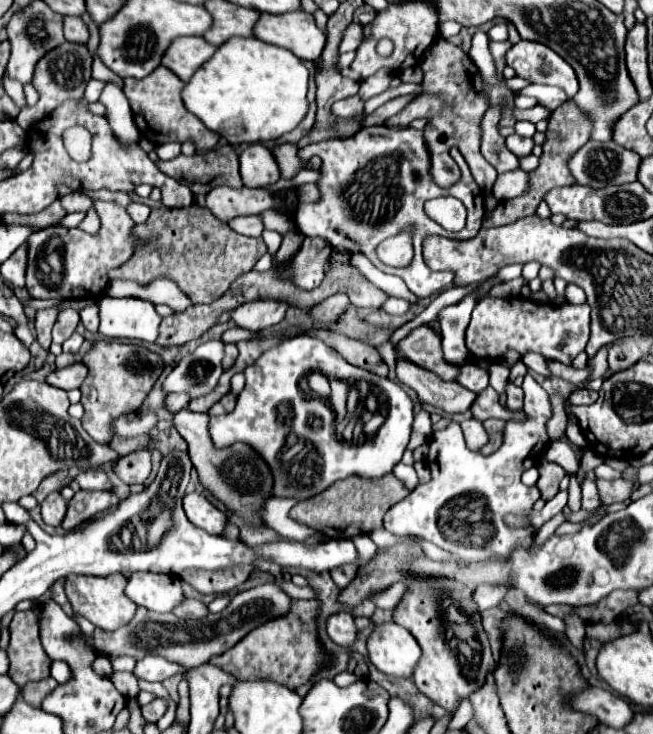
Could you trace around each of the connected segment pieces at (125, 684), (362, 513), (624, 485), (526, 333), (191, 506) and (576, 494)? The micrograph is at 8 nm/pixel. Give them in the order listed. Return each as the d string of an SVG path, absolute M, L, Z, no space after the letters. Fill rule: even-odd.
M113 672L111 674L111 682L117 686L117 690L125 696L137 696L139 694L139 686L137 686L137 678L133 676L133 672Z
M385 474L383 478L359 478L351 476L339 482L333 482L331 488L323 490L317 496L301 500L295 510L291 510L291 518L313 526L315 530L327 534L333 540L353 538L357 534L369 534L375 528L383 526L385 512L409 496L407 486L403 486L393 474Z
M595 478L597 490L599 490L599 498L603 504L613 504L613 502L621 502L625 498L631 496L633 484L623 480L623 478L615 478L615 480L601 480Z
M483 298L467 326L465 344L475 358L497 360L505 354L507 348L515 348L519 354L527 350L539 352L549 360L559 360L563 364L571 364L571 360L585 348L589 338L589 306L557 306L557 304L541 304L525 298ZM567 338L561 348L559 342Z
M193 492L193 494L187 494L183 498L183 508L185 508L185 514L187 518L199 526L201 530L209 532L209 534L223 534L223 526L227 524L227 516L217 510L205 496Z
M571 476L571 484L569 484L569 510L577 512L581 508L581 488L575 476Z

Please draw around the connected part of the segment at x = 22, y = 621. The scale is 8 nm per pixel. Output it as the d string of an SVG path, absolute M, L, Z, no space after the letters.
M31 610L15 612L9 630L9 676L19 686L50 676L51 659L39 640L37 615Z

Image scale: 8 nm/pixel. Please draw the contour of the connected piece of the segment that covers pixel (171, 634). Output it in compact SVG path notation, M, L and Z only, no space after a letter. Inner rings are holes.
M267 582L237 592L223 612L209 614L203 620L181 620L175 618L175 614L157 614L145 608L137 608L135 618L127 626L115 632L95 630L95 640L91 640L91 646L107 656L125 654L141 660L145 654L159 654L187 668L195 668L205 664L211 656L223 654L225 650L233 648L243 636L247 636L257 626L285 616L287 612L291 612L291 604L293 604L291 596L281 588L279 582Z

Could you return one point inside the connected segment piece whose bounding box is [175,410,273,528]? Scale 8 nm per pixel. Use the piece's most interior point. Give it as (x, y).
(237, 475)

